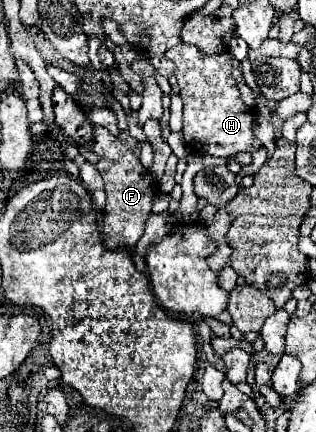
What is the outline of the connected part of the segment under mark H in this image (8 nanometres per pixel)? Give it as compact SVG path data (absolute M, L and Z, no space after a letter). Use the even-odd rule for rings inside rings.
M180 42L166 52L176 64L176 80L180 86L180 98L184 102L182 134L192 152L204 152L210 156L232 156L236 152L254 152L262 144L252 136L254 112L242 102L236 80L230 74L232 54L204 56L198 46Z

